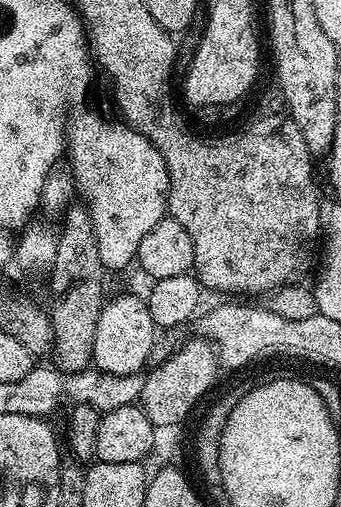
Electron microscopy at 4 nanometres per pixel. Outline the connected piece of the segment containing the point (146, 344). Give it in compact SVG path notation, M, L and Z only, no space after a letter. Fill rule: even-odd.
M116 296L105 303L98 318L98 330L94 334L92 364L101 372L133 376L141 371L140 367L147 362L156 344L158 329L150 318L148 301L140 296Z

